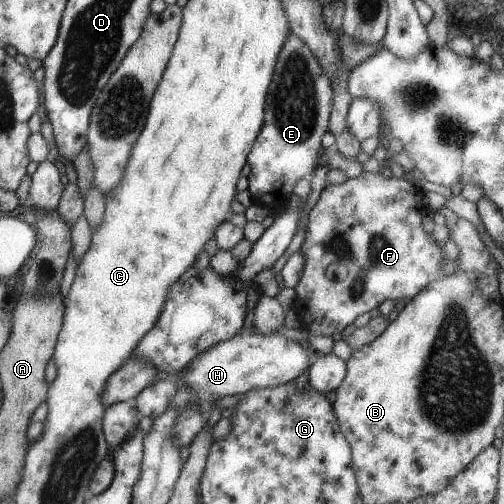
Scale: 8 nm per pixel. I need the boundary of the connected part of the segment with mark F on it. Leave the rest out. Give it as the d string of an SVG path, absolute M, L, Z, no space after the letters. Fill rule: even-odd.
M361 172L356 178L346 179L341 184L325 185L308 213L303 242L298 248L303 257L303 268L294 286L295 296L290 309L297 316L299 328L316 336L340 333L356 316L378 308L384 300L407 303L431 280L444 276L441 244L421 229L423 207L423 192L409 175L385 178L381 173ZM329 264L345 266L345 278L335 282L328 280L325 268Z

